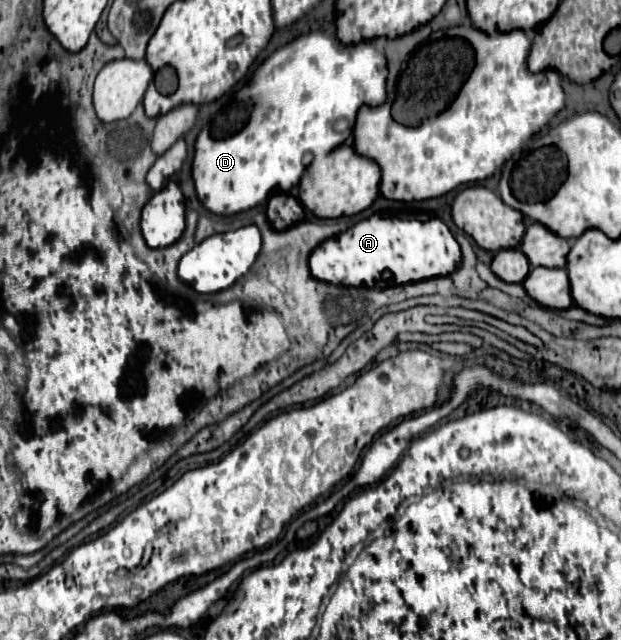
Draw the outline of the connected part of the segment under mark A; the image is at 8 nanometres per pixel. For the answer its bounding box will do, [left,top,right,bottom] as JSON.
[310,213,462,289]

